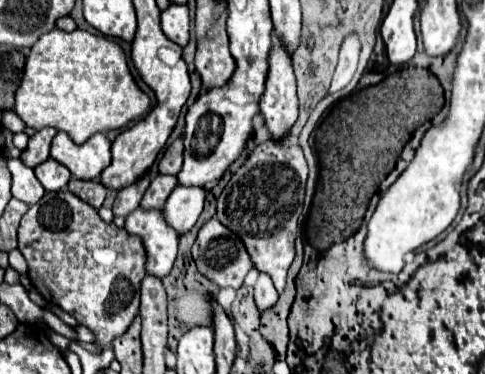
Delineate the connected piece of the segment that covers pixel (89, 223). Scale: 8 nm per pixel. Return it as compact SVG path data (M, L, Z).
M69 190L45 192L45 196L29 206L19 226L19 250L29 264L31 284L43 292L49 292L49 302L71 314L81 326L87 326L95 336L95 346L103 350L111 342L125 334L135 314L139 312L139 284L145 276L145 250L139 238L129 236L123 228L107 224L99 218L97 210L85 204Z

